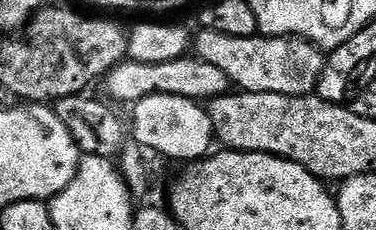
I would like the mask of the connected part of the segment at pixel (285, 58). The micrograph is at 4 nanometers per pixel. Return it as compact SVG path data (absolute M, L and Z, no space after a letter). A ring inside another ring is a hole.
M200 29L193 38L194 57L205 60L205 64L214 64L225 76L229 76L232 87L249 92L277 92L281 96L305 98L314 95L319 89L319 81L325 65L324 51L306 42L304 38L268 38L260 33L253 36L225 36L225 32Z

